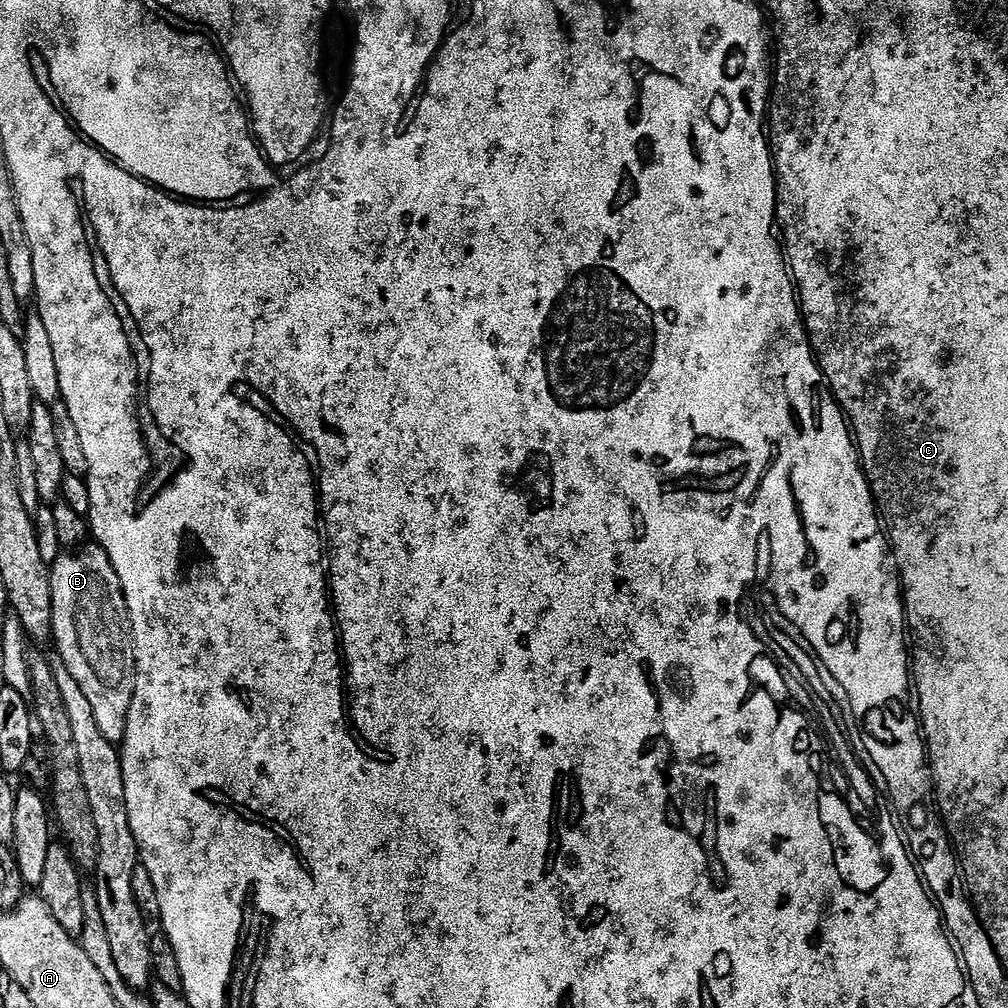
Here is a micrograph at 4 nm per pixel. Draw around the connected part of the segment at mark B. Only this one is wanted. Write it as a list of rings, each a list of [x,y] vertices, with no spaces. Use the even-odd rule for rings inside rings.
[[[95,542],[89,543],[79,550],[65,551],[52,563],[50,571],[52,574],[50,578],[50,590],[52,591],[52,640],[54,645],[56,644],[55,655],[64,663],[66,670],[70,670],[70,674],[74,674],[74,682],[78,682],[78,686],[82,686],[82,694],[86,694],[90,706],[94,706],[94,722],[98,722],[98,730],[102,730],[102,738],[106,738],[112,744],[119,746],[124,742],[126,718],[130,714],[130,702],[134,698],[134,686],[136,685],[136,648],[132,644],[132,623],[128,620],[128,607],[126,606],[126,598],[122,590],[122,582],[118,582],[118,574],[106,554],[106,550]]]

